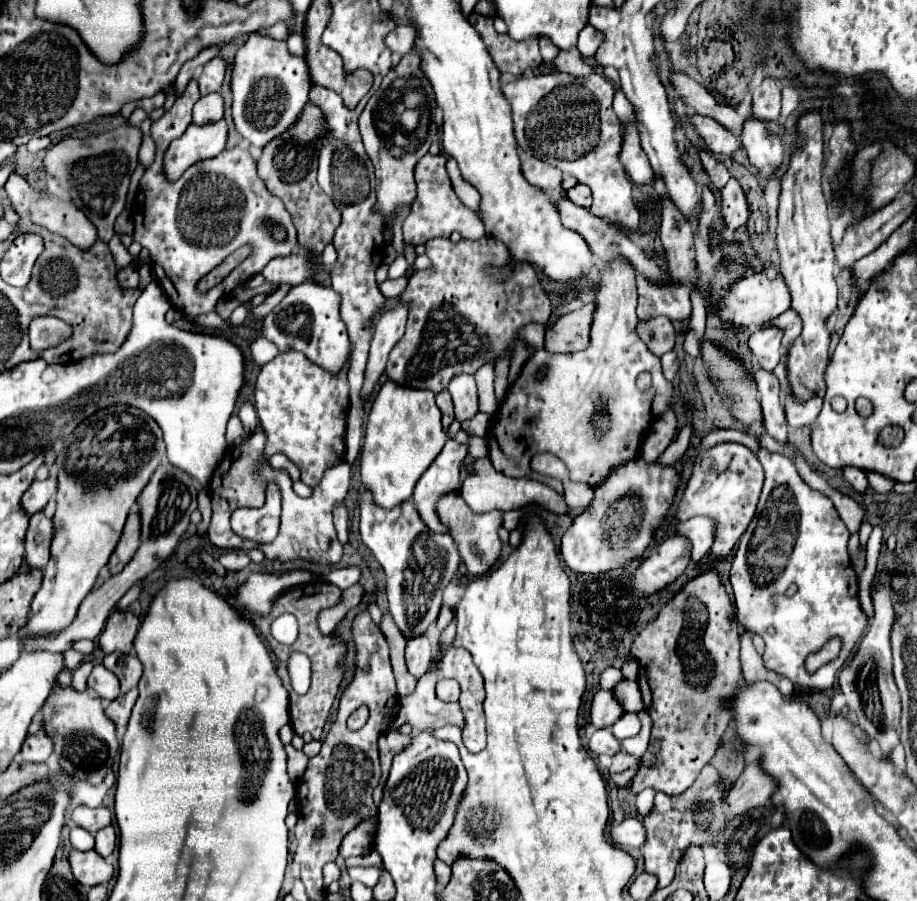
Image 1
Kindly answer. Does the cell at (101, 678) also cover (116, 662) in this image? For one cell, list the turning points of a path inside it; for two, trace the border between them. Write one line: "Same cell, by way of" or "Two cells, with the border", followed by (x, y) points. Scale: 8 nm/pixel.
Two cells, with the border (103, 664), (106, 669), (112, 671), (112, 673), (114, 673), (114, 675), (116, 675), (116, 677), (119, 679), (121, 685), (121, 694)

